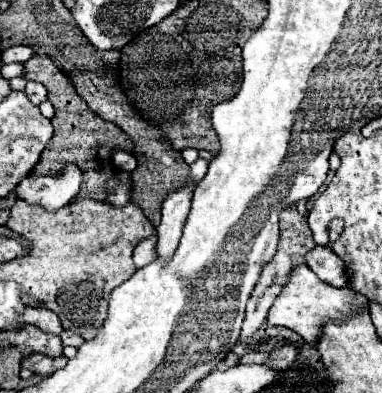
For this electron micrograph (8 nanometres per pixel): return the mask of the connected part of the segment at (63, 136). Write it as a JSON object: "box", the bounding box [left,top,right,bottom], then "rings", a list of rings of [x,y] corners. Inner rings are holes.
{"box":[26,54,132,200],"rings":[[[34,54],[26,64],[26,80],[36,80],[42,82],[48,88],[48,100],[52,102],[56,116],[52,118],[52,126],[54,126],[54,136],[52,140],[46,144],[40,162],[34,166],[34,170],[30,174],[58,174],[58,170],[62,170],[62,166],[68,164],[78,164],[78,168],[84,174],[84,182],[82,182],[82,190],[80,194],[76,194],[76,198],[94,198],[94,200],[104,200],[108,190],[106,190],[106,182],[108,178],[94,178],[92,174],[114,174],[114,164],[112,164],[112,154],[114,150],[124,150],[124,152],[132,152],[132,140],[122,134],[122,130],[112,122],[102,120],[98,114],[94,114],[85,100],[82,100],[74,86],[70,86],[70,80],[66,78],[66,74],[62,74],[54,62],[48,56],[40,56]]]}

